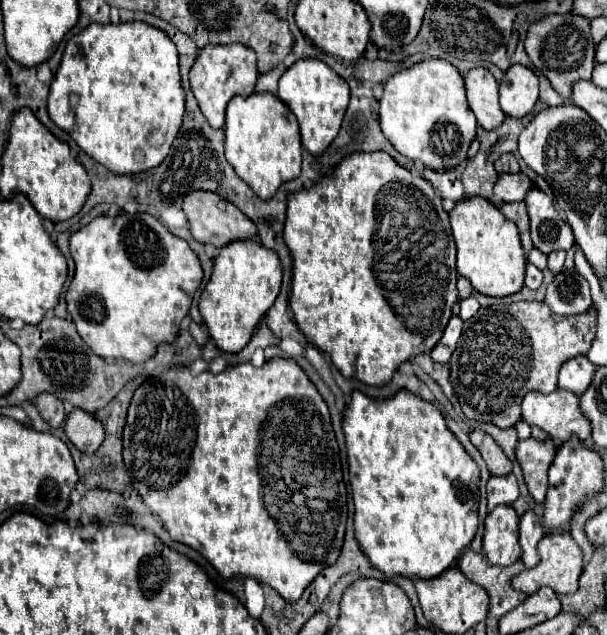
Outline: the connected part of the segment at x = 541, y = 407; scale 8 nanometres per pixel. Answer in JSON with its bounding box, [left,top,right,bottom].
[522,389,590,441]

